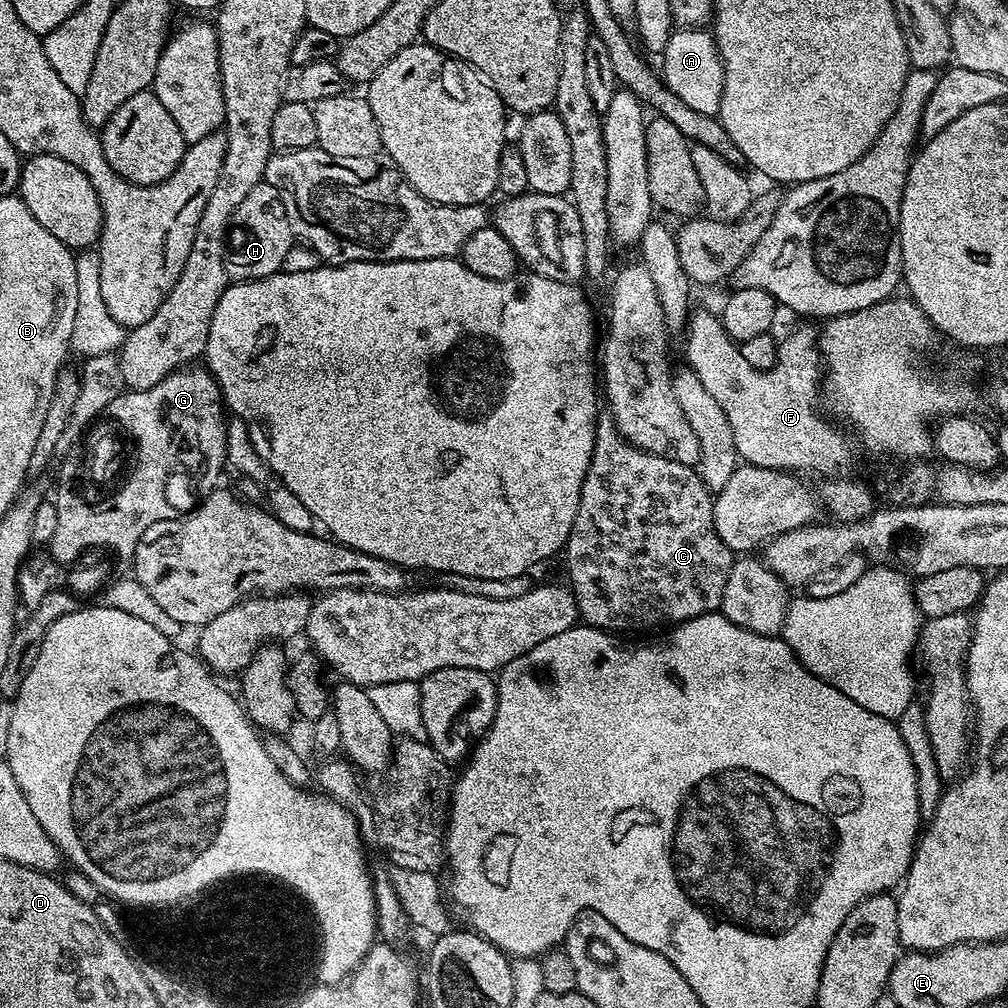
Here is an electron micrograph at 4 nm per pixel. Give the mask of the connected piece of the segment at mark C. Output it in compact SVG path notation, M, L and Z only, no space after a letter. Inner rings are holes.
M597 415L592 461L582 482L574 526L562 549L562 556L568 559L567 583L576 599L580 620L590 628L625 634L644 632L659 624L675 626L717 611L726 578L730 578L734 553L715 529L713 497L693 465L643 452L624 438L611 415Z

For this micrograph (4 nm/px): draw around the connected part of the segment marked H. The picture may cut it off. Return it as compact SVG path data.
M261 182L254 186L254 190L250 190L250 194L246 194L242 206L238 206L238 210L232 215L224 265L233 281L261 280L281 271L282 258L286 258L286 250L290 250L294 243L292 220L288 217L289 205L286 200L284 205L283 199L285 197L281 189Z

